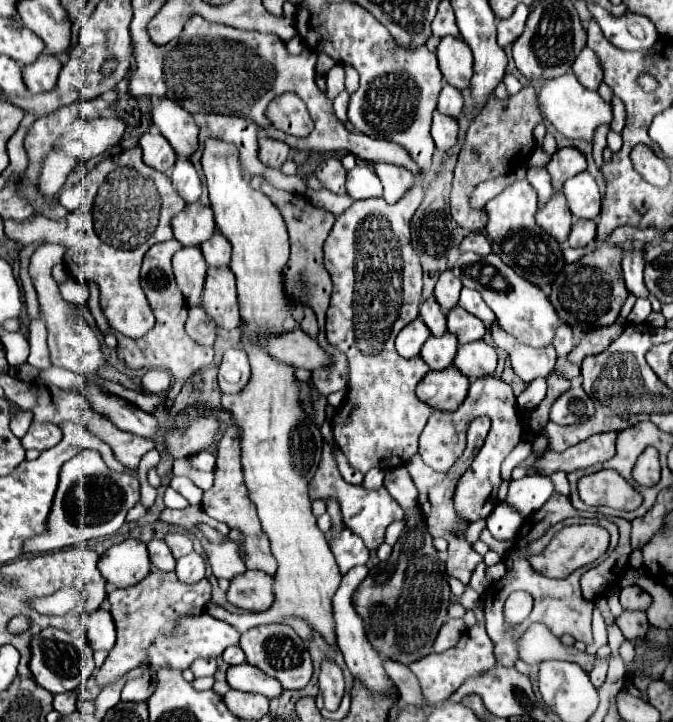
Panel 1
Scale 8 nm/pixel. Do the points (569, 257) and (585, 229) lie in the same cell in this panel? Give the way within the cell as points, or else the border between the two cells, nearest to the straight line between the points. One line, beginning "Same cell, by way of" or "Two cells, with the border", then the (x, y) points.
Two cells, with the border (566, 245), (568, 247), (577, 249), (585, 248), (586, 246), (589, 246), (589, 244), (594, 242)

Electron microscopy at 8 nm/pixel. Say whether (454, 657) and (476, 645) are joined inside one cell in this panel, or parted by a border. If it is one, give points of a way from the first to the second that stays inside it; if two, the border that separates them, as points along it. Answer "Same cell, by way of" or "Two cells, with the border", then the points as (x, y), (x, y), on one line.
Same cell, by way of (465, 654)

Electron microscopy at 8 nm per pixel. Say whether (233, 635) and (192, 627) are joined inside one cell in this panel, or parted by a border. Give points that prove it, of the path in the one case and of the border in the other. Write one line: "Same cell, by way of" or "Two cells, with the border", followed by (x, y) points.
Same cell, by way of (231, 633)

